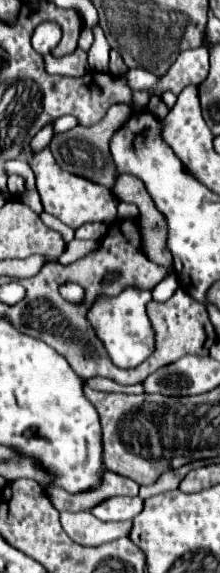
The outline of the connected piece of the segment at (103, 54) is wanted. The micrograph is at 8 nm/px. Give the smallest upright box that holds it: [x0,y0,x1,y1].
[88,25,108,71]

